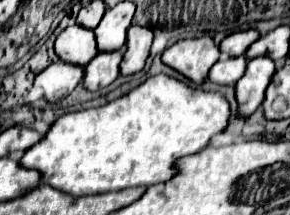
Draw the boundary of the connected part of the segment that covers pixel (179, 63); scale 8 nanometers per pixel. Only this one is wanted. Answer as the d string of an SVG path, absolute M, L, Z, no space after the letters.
M208 35L200 39L178 41L162 53L162 61L168 67L180 71L196 85L202 85L208 79L208 71L218 61L218 57L220 49Z

